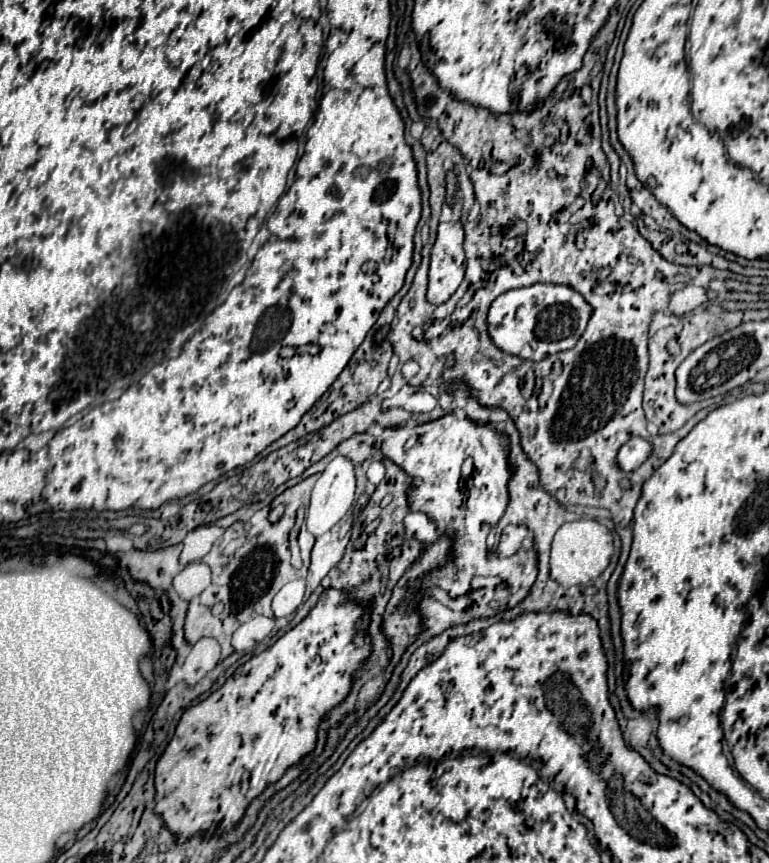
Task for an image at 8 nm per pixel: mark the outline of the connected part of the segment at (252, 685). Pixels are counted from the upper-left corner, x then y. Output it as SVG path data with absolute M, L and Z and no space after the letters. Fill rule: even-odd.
M328 589L308 617L282 635L270 649L252 657L206 701L184 711L172 741L156 765L156 813L166 821L166 827L180 843L200 831L216 825L232 827L242 815L250 799L264 791L268 783L278 781L284 771L298 763L316 747L316 727L324 713L342 703L352 687L352 675L360 669L370 653L368 647L356 647L356 621L368 611L350 601L344 591Z

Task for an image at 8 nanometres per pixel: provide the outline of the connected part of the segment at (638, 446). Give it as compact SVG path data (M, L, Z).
M632 437L628 443L624 443L620 449L618 449L618 455L616 455L616 465L622 469L622 471L634 471L638 469L652 453L652 447L646 439L640 439L640 437Z

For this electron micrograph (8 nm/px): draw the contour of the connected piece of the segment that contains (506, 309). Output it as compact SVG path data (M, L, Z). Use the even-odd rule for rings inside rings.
M536 283L530 287L510 289L510 291L502 293L500 297L496 297L496 301L492 301L492 305L488 309L488 317L486 317L488 335L492 337L494 345L508 355L518 355L520 359L528 359L528 361L542 361L546 355L574 347L576 341L580 339L588 319L590 319L590 307L582 299L580 293L576 293L574 289L570 289L566 285L546 285L546 283Z

